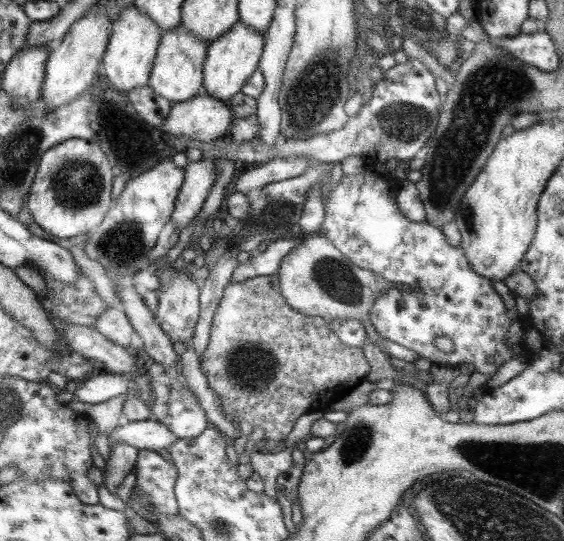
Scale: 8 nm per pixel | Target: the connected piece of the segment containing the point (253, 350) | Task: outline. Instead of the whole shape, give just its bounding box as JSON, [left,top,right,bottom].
[199,275,370,442]

